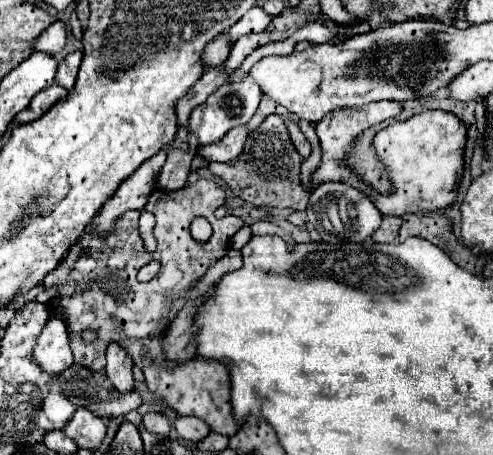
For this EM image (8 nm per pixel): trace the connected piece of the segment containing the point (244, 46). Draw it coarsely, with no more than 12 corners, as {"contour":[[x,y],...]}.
{"contour":[[270,34],[238,38],[224,62],[226,76],[244,62],[252,50],[268,44]]}

